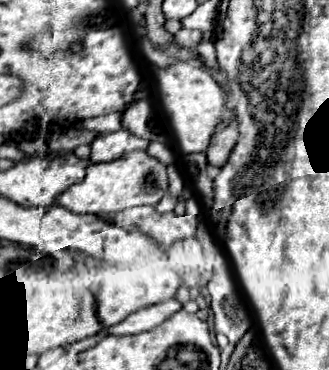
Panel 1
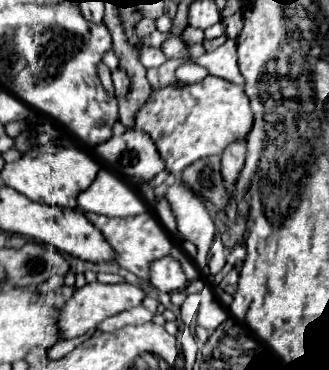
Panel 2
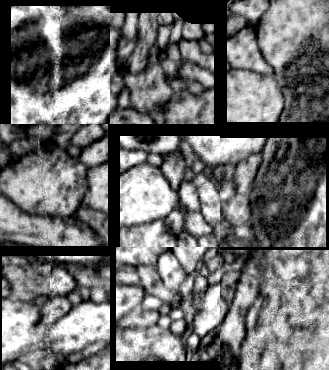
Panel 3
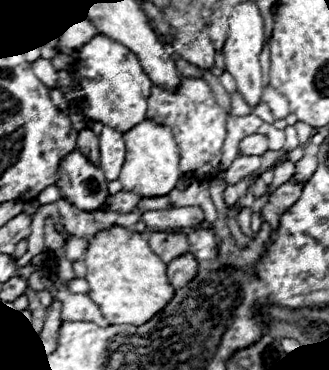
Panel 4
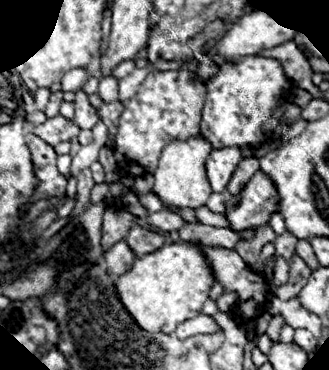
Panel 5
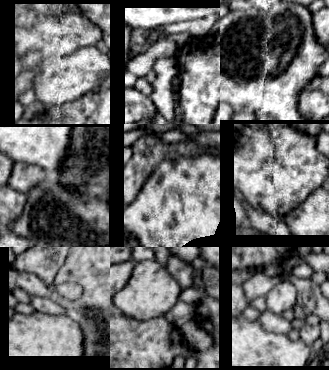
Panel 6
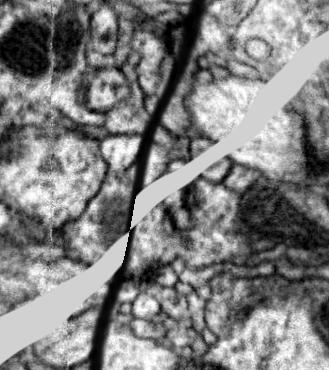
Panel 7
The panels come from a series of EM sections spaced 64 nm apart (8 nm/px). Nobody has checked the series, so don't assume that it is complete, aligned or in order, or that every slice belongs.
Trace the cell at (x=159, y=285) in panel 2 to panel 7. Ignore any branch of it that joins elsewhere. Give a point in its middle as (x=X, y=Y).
(x=144, y=307)

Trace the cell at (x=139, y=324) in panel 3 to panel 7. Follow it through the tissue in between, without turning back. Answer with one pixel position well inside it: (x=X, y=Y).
(x=144, y=329)

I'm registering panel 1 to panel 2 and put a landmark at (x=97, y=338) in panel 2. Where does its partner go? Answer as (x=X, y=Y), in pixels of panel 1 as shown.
(x=127, y=333)

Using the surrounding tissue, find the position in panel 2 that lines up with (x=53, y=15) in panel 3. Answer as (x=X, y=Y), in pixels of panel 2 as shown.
(x=30, y=17)

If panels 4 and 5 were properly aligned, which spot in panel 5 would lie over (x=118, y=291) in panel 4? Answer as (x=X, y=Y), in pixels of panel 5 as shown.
(x=179, y=299)

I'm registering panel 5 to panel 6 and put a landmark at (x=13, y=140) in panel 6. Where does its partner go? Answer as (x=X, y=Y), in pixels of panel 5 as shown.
(x=149, y=270)

